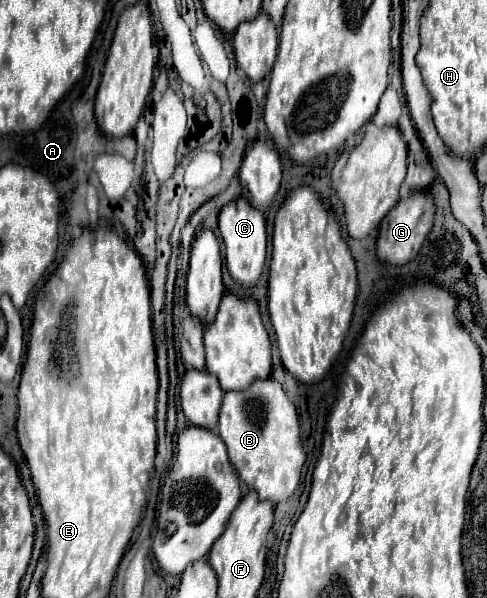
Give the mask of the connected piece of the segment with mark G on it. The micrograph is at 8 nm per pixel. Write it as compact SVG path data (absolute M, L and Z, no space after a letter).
M427 189L413 191L407 199L401 199L381 221L379 239L377 239L379 259L391 265L403 265L411 261L419 253L429 231L433 229L433 221L435 221L435 203L433 203L433 195Z

